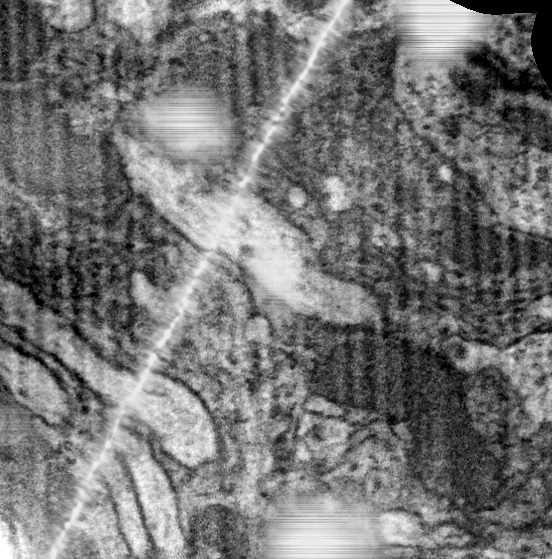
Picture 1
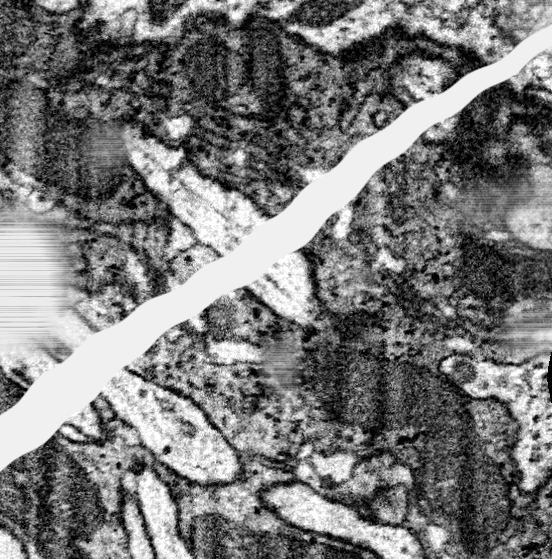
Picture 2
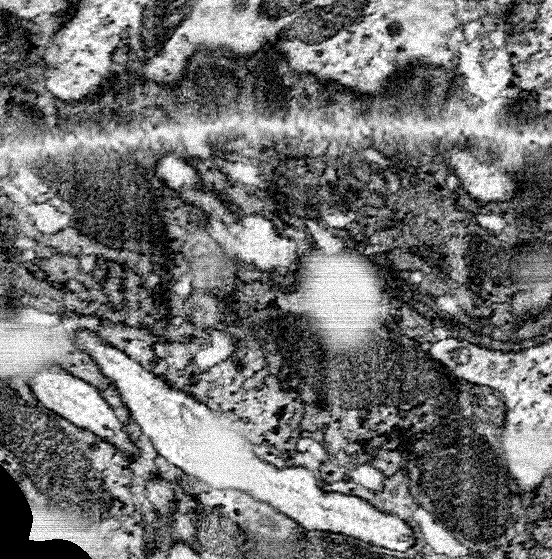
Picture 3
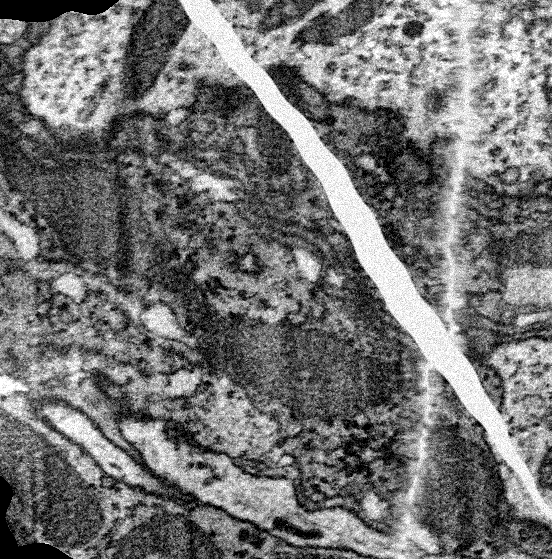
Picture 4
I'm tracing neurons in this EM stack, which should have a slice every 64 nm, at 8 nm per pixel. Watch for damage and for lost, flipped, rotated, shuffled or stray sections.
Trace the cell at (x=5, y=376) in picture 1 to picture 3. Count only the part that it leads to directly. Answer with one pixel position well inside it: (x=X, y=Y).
(x=72, y=399)

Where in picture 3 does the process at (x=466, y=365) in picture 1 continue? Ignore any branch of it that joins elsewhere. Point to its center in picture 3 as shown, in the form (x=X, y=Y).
(x=540, y=386)

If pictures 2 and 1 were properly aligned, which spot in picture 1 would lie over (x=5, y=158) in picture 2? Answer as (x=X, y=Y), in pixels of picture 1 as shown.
(x=11, y=175)

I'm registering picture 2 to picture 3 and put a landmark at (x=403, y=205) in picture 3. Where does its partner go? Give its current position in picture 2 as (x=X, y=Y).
(x=404, y=218)

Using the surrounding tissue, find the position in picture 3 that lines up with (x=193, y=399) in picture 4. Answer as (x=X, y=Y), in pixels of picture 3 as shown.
(x=215, y=383)

